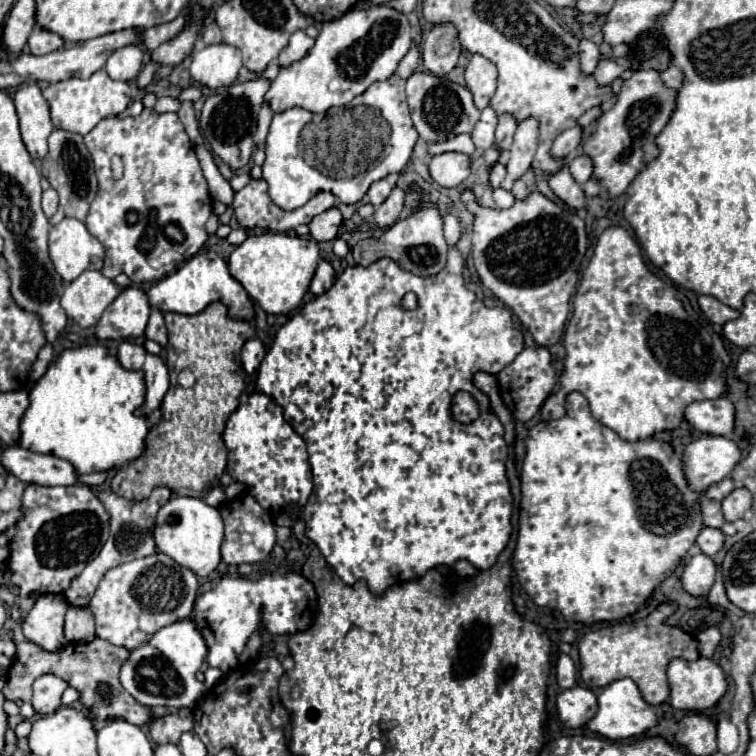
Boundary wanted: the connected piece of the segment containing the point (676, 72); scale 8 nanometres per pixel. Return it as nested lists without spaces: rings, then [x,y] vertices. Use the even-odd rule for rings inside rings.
[[[671,64],[665,72],[661,72],[661,78],[663,78],[663,82],[669,88],[681,88],[681,84],[683,84],[683,70],[679,66]]]

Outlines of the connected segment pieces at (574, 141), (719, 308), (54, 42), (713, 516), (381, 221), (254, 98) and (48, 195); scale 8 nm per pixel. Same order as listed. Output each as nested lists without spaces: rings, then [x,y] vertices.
[[[581,126],[569,128],[569,130],[565,130],[563,134],[557,136],[557,140],[553,142],[551,154],[557,156],[557,158],[569,156],[573,150],[577,150],[577,146],[581,144],[581,140],[583,140],[583,128]]]
[[[699,296],[699,306],[701,306],[703,314],[715,324],[725,324],[727,320],[735,320],[735,316],[739,316],[739,310],[725,306],[723,302],[719,302],[713,296]]]
[[[39,26],[33,28],[31,36],[29,36],[29,50],[33,56],[43,56],[47,52],[53,52],[55,48],[61,48],[63,46],[63,38],[49,32],[49,30],[43,30]]]
[[[701,498],[701,512],[703,512],[703,524],[711,528],[721,528],[725,524],[721,502],[719,500],[709,500]]]
[[[393,188],[389,198],[375,210],[373,224],[377,228],[381,228],[381,230],[385,230],[391,224],[395,224],[395,220],[399,220],[399,214],[403,210],[403,200],[405,200],[405,192],[399,190],[399,188]]]
[[[259,76],[255,80],[231,84],[225,90],[211,94],[203,104],[201,118],[199,118],[203,136],[209,142],[211,150],[217,156],[221,156],[221,160],[227,162],[231,166],[231,170],[243,168],[255,150],[253,134],[257,130],[257,112],[263,104],[263,98],[265,98],[265,92],[269,86],[271,86],[271,80]]]
[[[53,188],[43,192],[43,212],[47,218],[51,218],[57,212],[57,204],[59,204],[59,196]]]

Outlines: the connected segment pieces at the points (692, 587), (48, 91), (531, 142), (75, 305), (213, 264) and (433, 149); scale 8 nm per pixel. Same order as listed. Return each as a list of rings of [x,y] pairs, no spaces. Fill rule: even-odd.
[[[697,554],[689,558],[689,562],[683,568],[683,576],[681,576],[683,588],[695,598],[707,596],[715,582],[715,572],[717,572],[715,562],[705,554]]]
[[[105,70],[91,74],[89,78],[69,78],[49,86],[43,86],[43,96],[51,108],[51,120],[55,128],[63,128],[75,134],[87,134],[103,118],[117,116],[131,102],[131,88],[127,82],[117,82],[107,76]]]
[[[535,118],[521,120],[517,124],[517,132],[511,144],[511,160],[507,164],[507,176],[501,184],[501,188],[511,190],[515,178],[523,176],[531,168],[531,160],[537,150],[537,140],[539,140],[539,122]]]
[[[85,270],[65,286],[61,306],[81,326],[95,326],[105,308],[119,294],[119,286],[97,270]]]
[[[199,252],[199,254],[191,256],[191,260],[187,260],[185,266],[181,266],[173,274],[167,274],[157,284],[153,284],[147,290],[147,296],[149,296],[151,306],[161,310],[161,312],[199,314],[211,302],[223,302],[227,306],[227,312],[229,312],[231,318],[247,320],[247,322],[255,318],[253,300],[249,298],[245,288],[237,280],[233,280],[225,260],[219,254],[215,254],[215,252]]]
[[[459,134],[447,142],[435,142],[429,144],[429,154],[441,154],[441,152],[463,152],[471,156],[475,152],[475,144],[471,140],[471,134]]]

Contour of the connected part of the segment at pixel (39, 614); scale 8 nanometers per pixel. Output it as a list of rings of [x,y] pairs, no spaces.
[[[43,594],[23,620],[23,634],[45,652],[57,652],[67,644],[63,636],[63,616],[69,604],[63,594]]]

